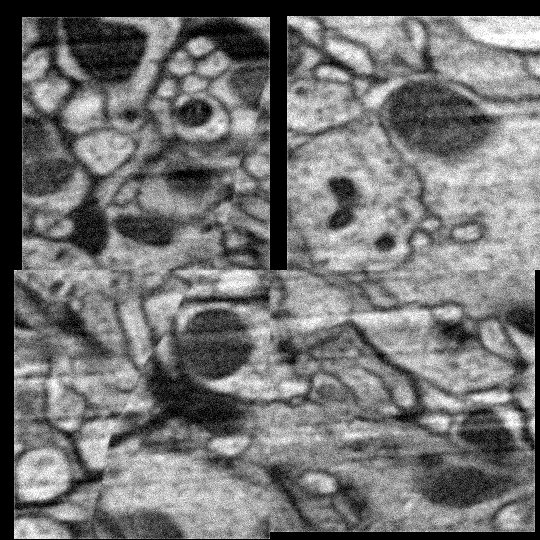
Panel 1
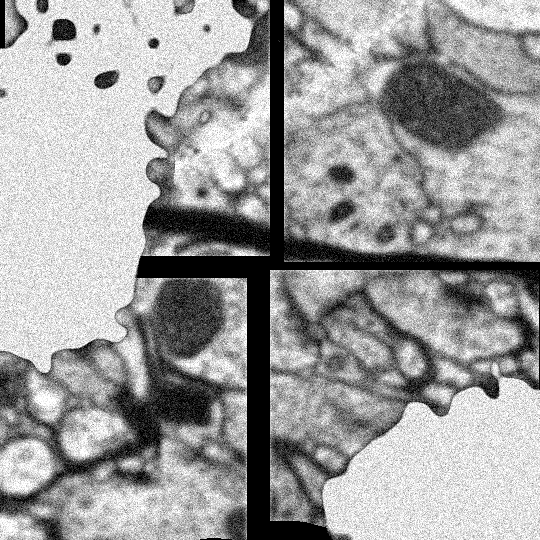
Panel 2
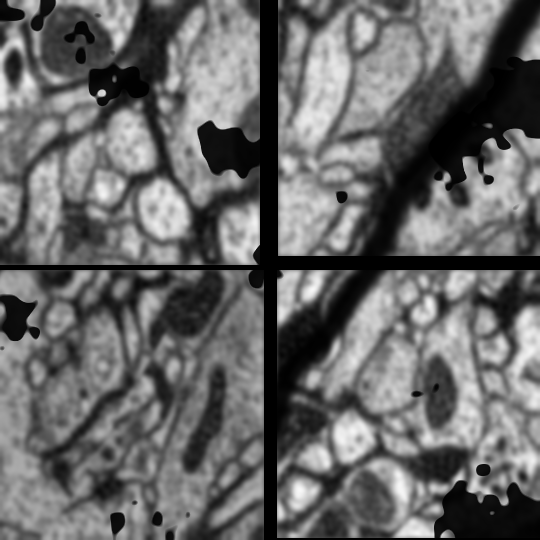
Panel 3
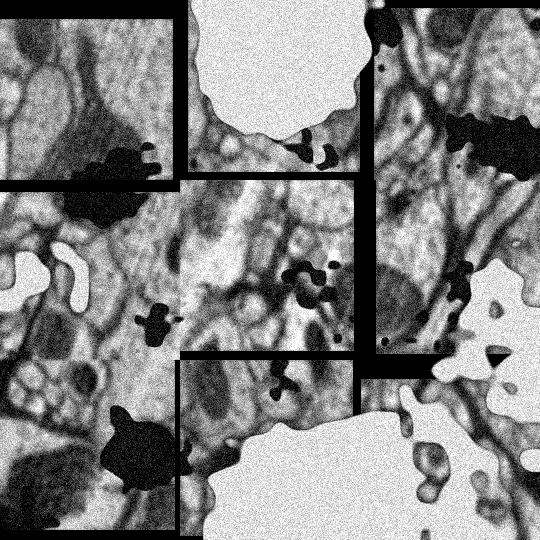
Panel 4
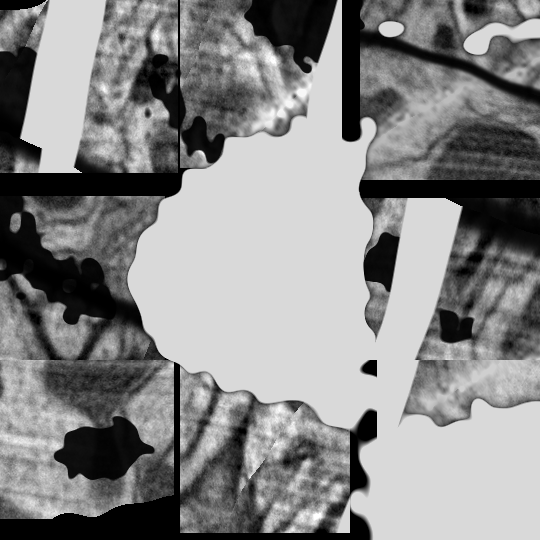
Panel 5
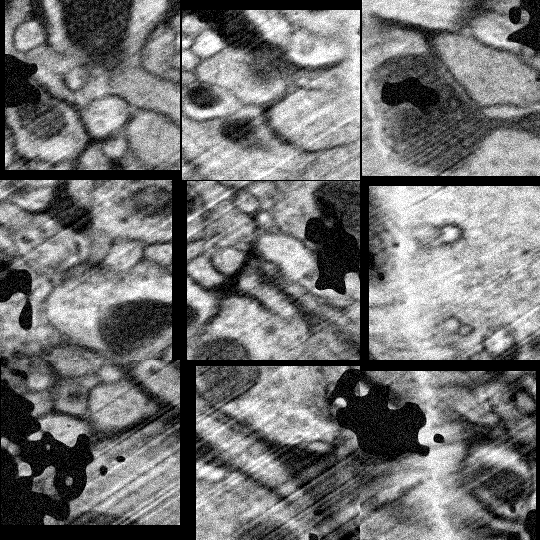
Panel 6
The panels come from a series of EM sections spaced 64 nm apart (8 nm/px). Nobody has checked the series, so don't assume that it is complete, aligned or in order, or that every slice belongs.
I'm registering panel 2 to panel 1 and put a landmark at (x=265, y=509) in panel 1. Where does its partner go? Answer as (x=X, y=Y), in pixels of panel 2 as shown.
(x=232, y=505)

